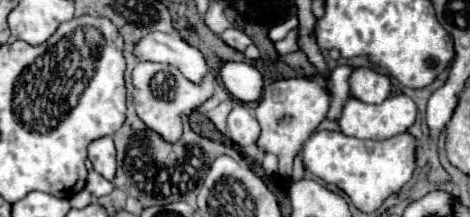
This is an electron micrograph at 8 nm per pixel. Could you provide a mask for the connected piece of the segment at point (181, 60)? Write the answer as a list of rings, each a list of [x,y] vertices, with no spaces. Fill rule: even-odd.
[[[148,33],[134,43],[134,55],[140,61],[172,63],[182,75],[194,83],[208,73],[202,53],[180,39],[178,33]]]

